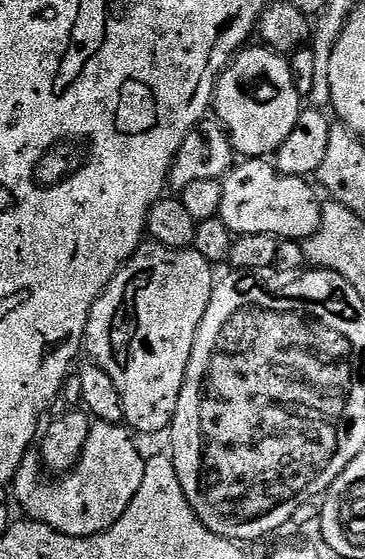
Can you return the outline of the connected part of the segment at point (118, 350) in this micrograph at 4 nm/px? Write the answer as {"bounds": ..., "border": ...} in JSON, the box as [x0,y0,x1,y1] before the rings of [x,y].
{"bounds":[85,244,217,435],"border":[[[144,244],[140,246],[137,253],[134,254],[127,263],[113,276],[113,280],[105,288],[105,292],[93,304],[91,315],[87,321],[87,337],[85,339],[86,353],[91,353],[90,361],[96,366],[100,366],[105,372],[109,372],[117,392],[121,395],[121,408],[123,409],[123,422],[136,435],[139,434],[159,434],[170,431],[171,421],[177,412],[177,400],[181,400],[181,388],[185,384],[185,372],[189,368],[189,356],[193,352],[195,337],[199,331],[201,320],[205,316],[205,308],[209,308],[211,293],[215,291],[217,274],[214,274],[212,263],[205,260],[194,248],[186,250],[170,250],[167,246],[158,244]]]}

